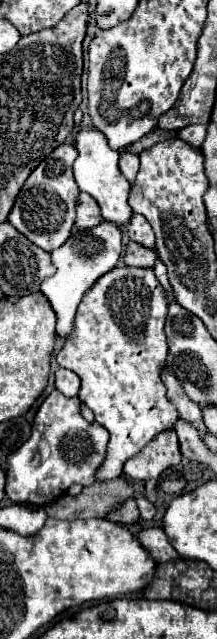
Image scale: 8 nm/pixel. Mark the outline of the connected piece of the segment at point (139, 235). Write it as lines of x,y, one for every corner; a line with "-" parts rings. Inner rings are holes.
133,214
131,222
129,222
129,238
145,248
155,248
155,234
149,226
149,222
145,220
145,216
141,214

